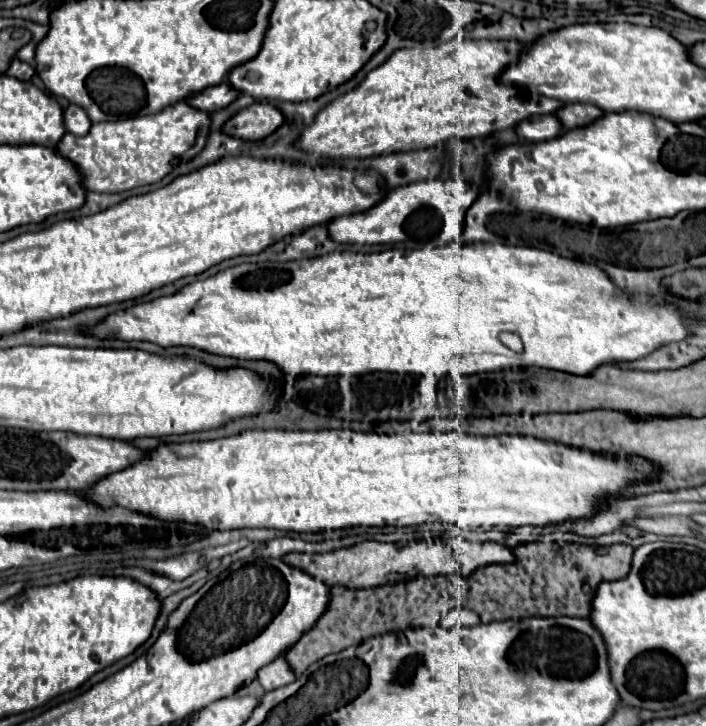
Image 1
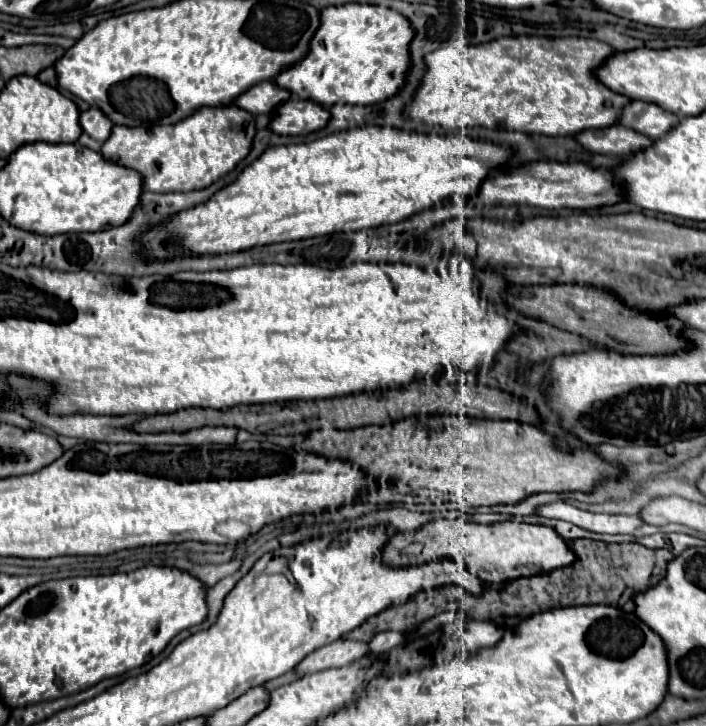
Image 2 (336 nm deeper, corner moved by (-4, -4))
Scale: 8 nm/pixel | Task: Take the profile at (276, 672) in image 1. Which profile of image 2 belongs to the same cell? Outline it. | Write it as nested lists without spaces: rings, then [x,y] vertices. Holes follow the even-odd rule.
[[[337,640],[333,644],[321,646],[305,660],[301,660],[295,666],[295,672],[299,676],[307,676],[313,672],[329,670],[329,668],[341,668],[345,664],[353,664],[355,660],[363,658],[369,652],[369,646],[365,642],[353,642],[353,640]]]

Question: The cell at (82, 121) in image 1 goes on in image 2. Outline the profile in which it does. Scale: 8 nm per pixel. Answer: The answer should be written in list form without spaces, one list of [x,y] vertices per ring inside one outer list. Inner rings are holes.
[[[95,108],[81,112],[79,124],[81,124],[83,132],[89,134],[97,142],[105,142],[111,134],[111,128],[113,128],[113,122],[101,110],[95,110]]]

